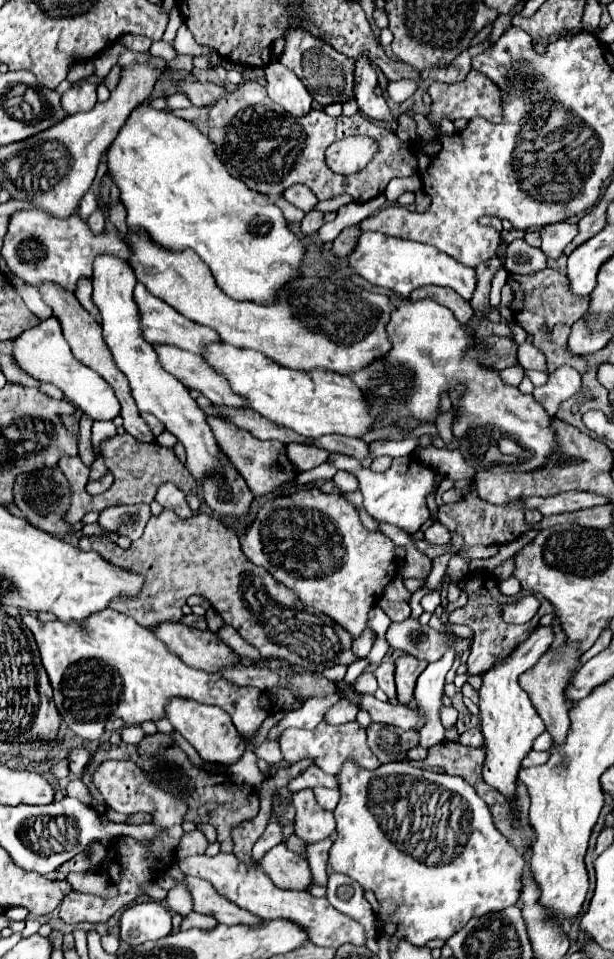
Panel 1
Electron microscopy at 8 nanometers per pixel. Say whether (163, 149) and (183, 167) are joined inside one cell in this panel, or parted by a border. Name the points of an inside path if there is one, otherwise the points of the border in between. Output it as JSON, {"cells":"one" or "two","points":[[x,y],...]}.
{"cells":"one","points":[[177,157]]}

